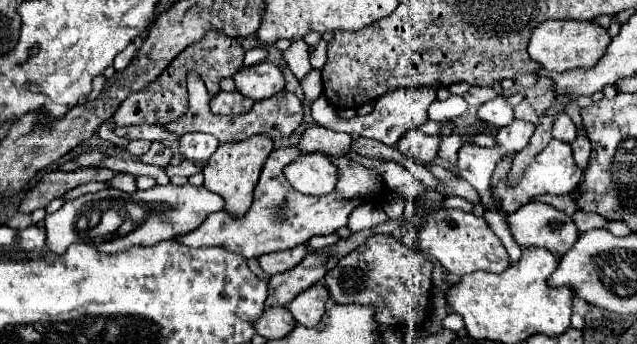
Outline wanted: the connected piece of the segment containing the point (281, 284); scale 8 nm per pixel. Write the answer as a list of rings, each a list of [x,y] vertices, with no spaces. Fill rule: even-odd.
[[[308,254],[296,268],[272,276],[268,282],[268,298],[264,302],[266,308],[274,306],[288,306],[294,296],[314,286],[318,280],[324,278],[326,272],[326,258],[318,254]]]

